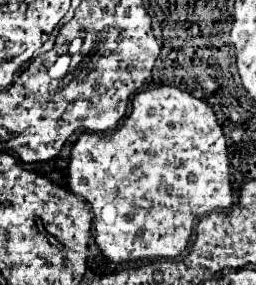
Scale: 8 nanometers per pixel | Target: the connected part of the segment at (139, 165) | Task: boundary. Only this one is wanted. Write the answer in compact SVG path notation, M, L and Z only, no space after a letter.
M177 87L139 91L131 101L131 115L111 133L83 133L71 147L67 172L69 189L91 203L95 213L95 243L111 263L179 257L193 231L193 223L215 209L233 205L229 181L227 139L213 109Z

